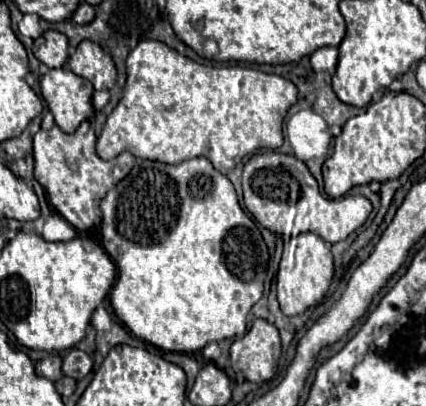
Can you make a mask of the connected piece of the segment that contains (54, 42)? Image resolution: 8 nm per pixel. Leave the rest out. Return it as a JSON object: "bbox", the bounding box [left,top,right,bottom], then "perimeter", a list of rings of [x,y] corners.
{"bbox":[33,31,67,67],"perimeter":[[[45,31],[33,43],[33,55],[47,67],[63,67],[67,63],[67,37],[59,31]]]}

